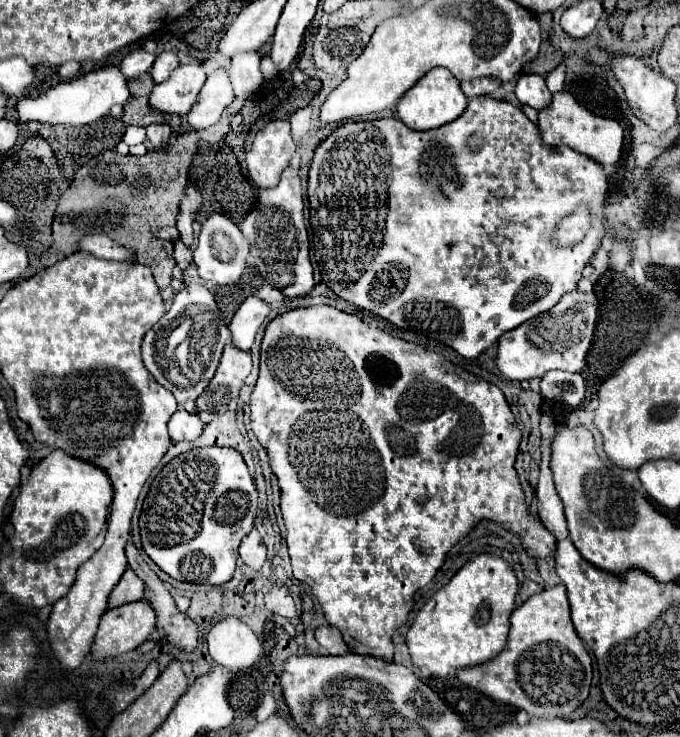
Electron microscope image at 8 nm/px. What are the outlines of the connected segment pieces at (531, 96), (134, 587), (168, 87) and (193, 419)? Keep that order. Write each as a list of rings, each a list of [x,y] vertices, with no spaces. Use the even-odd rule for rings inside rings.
[[[537,74],[521,76],[521,80],[517,82],[515,94],[517,94],[521,104],[527,104],[535,110],[545,110],[551,104],[551,98],[553,98],[553,94],[547,90],[545,78],[537,76]]]
[[[127,568],[119,584],[111,590],[107,608],[117,608],[129,602],[139,602],[139,600],[143,600],[143,582],[135,576],[135,572],[131,572],[131,568]]]
[[[197,64],[179,66],[165,82],[155,84],[149,104],[161,112],[185,116],[195,104],[195,98],[205,84],[205,78],[205,70]]]
[[[177,410],[169,420],[169,434],[171,434],[173,442],[181,442],[181,440],[193,442],[193,440],[197,440],[201,436],[203,428],[205,426],[199,420],[199,416],[189,414],[185,410]]]

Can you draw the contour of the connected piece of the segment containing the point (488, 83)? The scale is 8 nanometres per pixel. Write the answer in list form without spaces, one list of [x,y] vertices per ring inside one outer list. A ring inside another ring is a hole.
[[[479,78],[479,80],[471,80],[471,82],[461,82],[461,90],[465,92],[467,98],[475,98],[475,96],[487,96],[491,92],[495,92],[499,88],[501,80],[495,78]]]

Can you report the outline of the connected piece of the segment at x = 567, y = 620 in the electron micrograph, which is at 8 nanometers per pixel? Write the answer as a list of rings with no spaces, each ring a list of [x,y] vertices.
[[[565,584],[547,588],[531,596],[519,608],[515,608],[515,612],[511,614],[509,640],[503,652],[495,656],[495,660],[489,660],[487,664],[479,664],[479,668],[463,668],[463,672],[457,672],[457,676],[465,686],[477,692],[483,692],[487,698],[495,702],[525,710],[531,718],[563,718],[563,716],[569,716],[575,708],[579,708],[589,696],[591,656],[585,644],[579,640],[577,632],[573,630]]]

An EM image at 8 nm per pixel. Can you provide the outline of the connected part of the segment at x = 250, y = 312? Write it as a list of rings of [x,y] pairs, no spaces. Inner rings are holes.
[[[249,296],[239,310],[235,312],[235,316],[231,318],[229,330],[231,330],[231,342],[239,348],[239,350],[249,350],[253,346],[253,338],[259,330],[259,326],[265,322],[269,314],[269,306],[259,300],[257,296]]]

